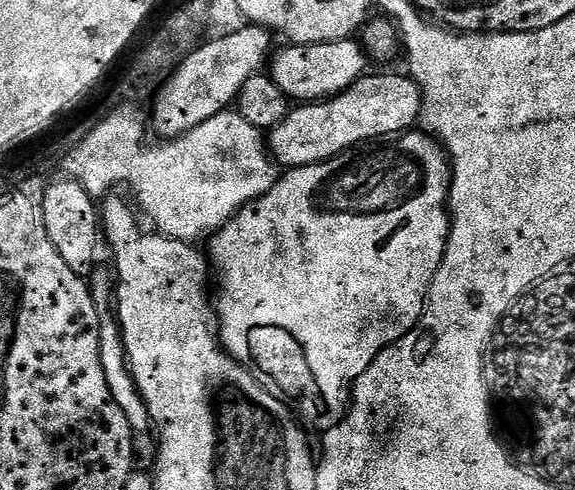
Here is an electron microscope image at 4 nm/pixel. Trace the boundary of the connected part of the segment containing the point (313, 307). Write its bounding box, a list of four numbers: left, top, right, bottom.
[207,129,451,433]

